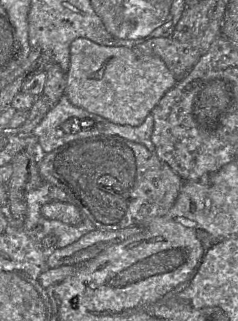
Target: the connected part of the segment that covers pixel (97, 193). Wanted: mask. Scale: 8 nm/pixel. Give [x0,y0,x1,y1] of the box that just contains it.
[38,136,183,230]

